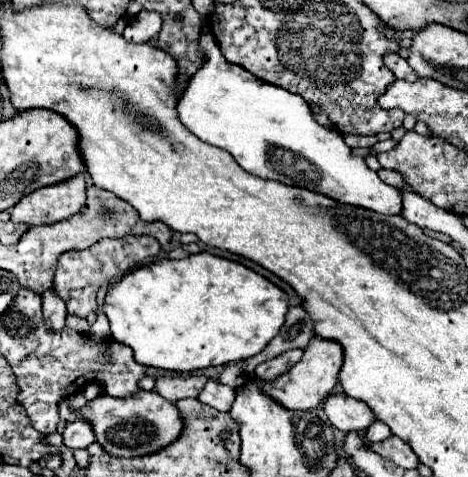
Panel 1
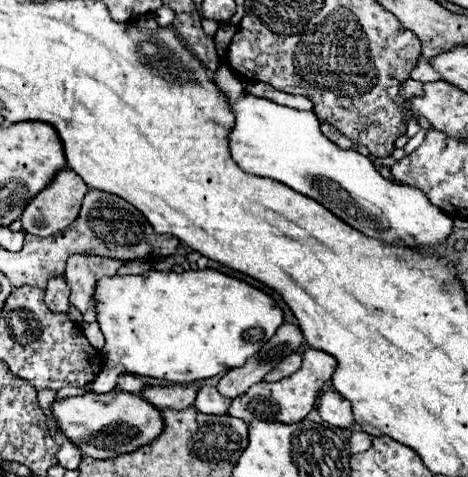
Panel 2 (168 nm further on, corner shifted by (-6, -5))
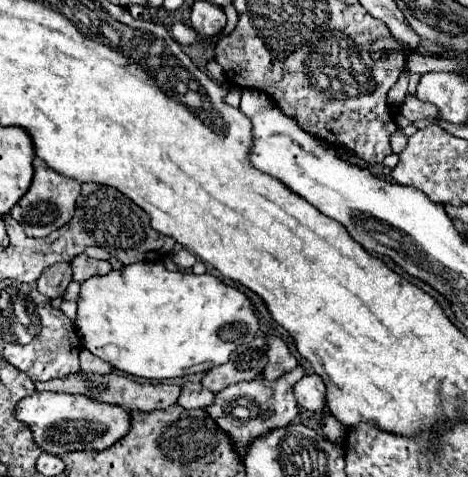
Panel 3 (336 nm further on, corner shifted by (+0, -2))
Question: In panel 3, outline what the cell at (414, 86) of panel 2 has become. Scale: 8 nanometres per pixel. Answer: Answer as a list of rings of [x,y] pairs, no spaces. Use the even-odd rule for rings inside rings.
[[[405,95],[405,99],[399,103],[399,111],[403,117],[407,117],[409,121],[417,121],[421,117],[437,117],[437,109],[433,109],[433,105],[421,101],[417,95]]]

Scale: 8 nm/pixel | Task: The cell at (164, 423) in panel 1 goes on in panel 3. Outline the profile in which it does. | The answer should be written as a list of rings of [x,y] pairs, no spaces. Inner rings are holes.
[[[33,393],[17,403],[17,419],[33,429],[37,445],[53,455],[67,451],[103,451],[115,445],[131,429],[131,413],[121,405],[103,403],[87,395]]]

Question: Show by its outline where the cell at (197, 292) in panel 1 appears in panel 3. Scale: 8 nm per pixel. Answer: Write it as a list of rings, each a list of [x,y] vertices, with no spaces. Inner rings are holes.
[[[133,263],[123,267],[121,271],[111,271],[103,277],[91,277],[81,285],[81,293],[77,299],[77,333],[85,345],[85,349],[89,349],[93,355],[97,355],[99,359],[111,363],[115,369],[125,371],[129,375],[137,375],[137,377],[145,377],[145,379],[175,379],[175,377],[183,377],[183,375],[191,375],[191,373],[205,373],[215,365],[223,365],[229,361],[231,353],[243,345],[249,343],[251,339],[255,339],[259,335],[261,323],[255,311],[253,301],[239,289],[225,285],[223,281],[219,281],[213,275],[195,275],[195,273],[183,273],[183,271],[167,271],[163,263]]]

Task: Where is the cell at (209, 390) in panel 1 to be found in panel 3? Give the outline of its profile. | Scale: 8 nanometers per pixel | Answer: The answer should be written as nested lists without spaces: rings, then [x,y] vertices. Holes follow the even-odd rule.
[[[185,383],[177,403],[185,409],[205,409],[213,401],[215,401],[215,393],[205,389],[201,383]]]

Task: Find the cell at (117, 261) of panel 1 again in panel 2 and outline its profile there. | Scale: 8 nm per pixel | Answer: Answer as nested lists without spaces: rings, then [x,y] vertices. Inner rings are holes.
[[[75,254],[67,260],[65,278],[71,288],[71,304],[77,306],[81,312],[89,308],[89,302],[93,300],[95,280],[101,276],[115,276],[117,270],[123,266],[123,262],[113,258],[101,258],[101,256],[83,256]]]

